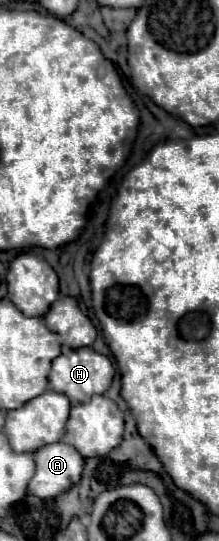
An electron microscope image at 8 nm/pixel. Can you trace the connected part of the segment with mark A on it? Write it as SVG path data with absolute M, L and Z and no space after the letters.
M57 441L35 451L37 471L29 481L29 493L41 499L69 491L81 479L85 459L71 445Z

